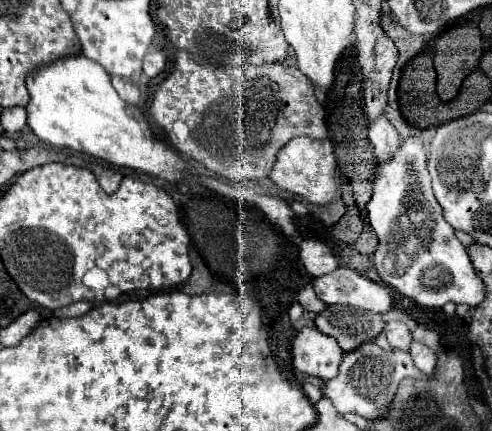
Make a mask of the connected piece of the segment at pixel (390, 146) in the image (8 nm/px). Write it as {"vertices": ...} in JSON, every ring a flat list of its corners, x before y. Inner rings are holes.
{"vertices":[[378,117,368,131,368,139,374,145,374,153,380,163,384,163,400,147,400,135,386,117]]}

